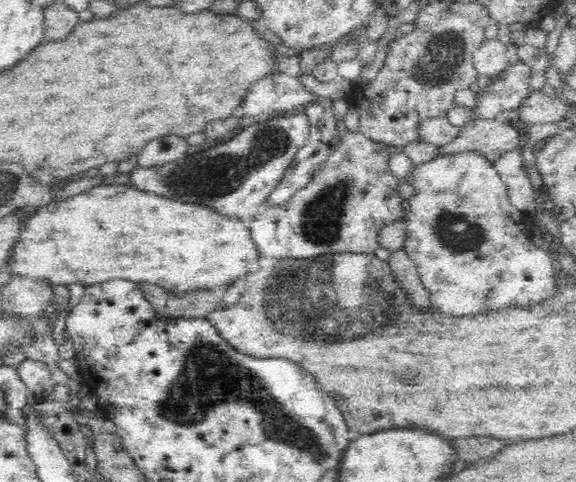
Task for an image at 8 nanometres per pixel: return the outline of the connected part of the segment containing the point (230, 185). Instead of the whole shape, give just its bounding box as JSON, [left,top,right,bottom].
[126,111,309,221]

